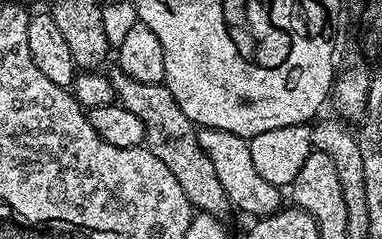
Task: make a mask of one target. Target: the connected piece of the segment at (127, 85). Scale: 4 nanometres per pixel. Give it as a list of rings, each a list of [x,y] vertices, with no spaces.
[[[118,68],[112,69],[109,77],[115,89],[118,105],[123,106],[141,124],[145,124],[143,141],[146,149],[157,156],[157,160],[165,163],[165,168],[173,172],[177,184],[181,184],[181,192],[191,201],[196,211],[204,214],[223,216],[229,210],[229,203],[225,196],[225,188],[221,188],[221,180],[217,180],[217,172],[213,169],[213,160],[201,148],[199,130],[194,122],[181,112],[177,100],[173,100],[173,92],[162,82],[157,84],[141,84],[141,80],[133,80],[133,76],[125,76],[125,72]]]

